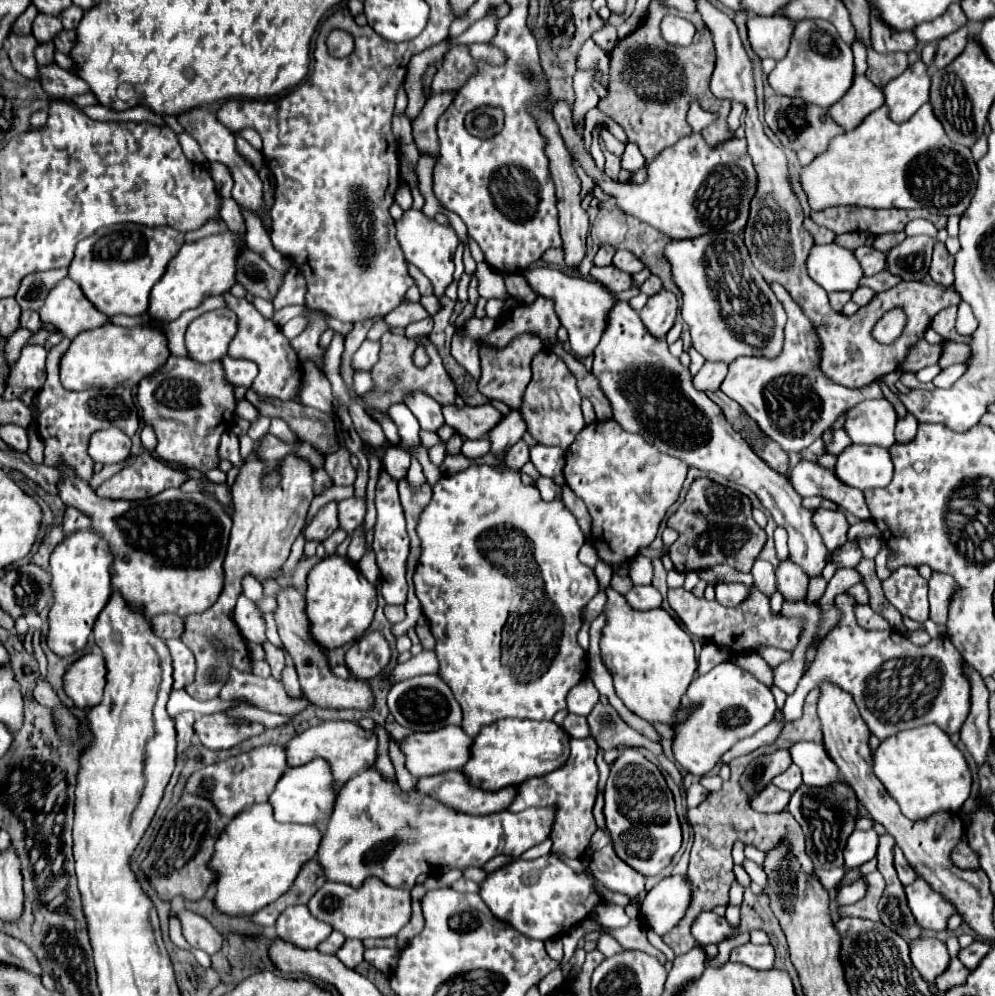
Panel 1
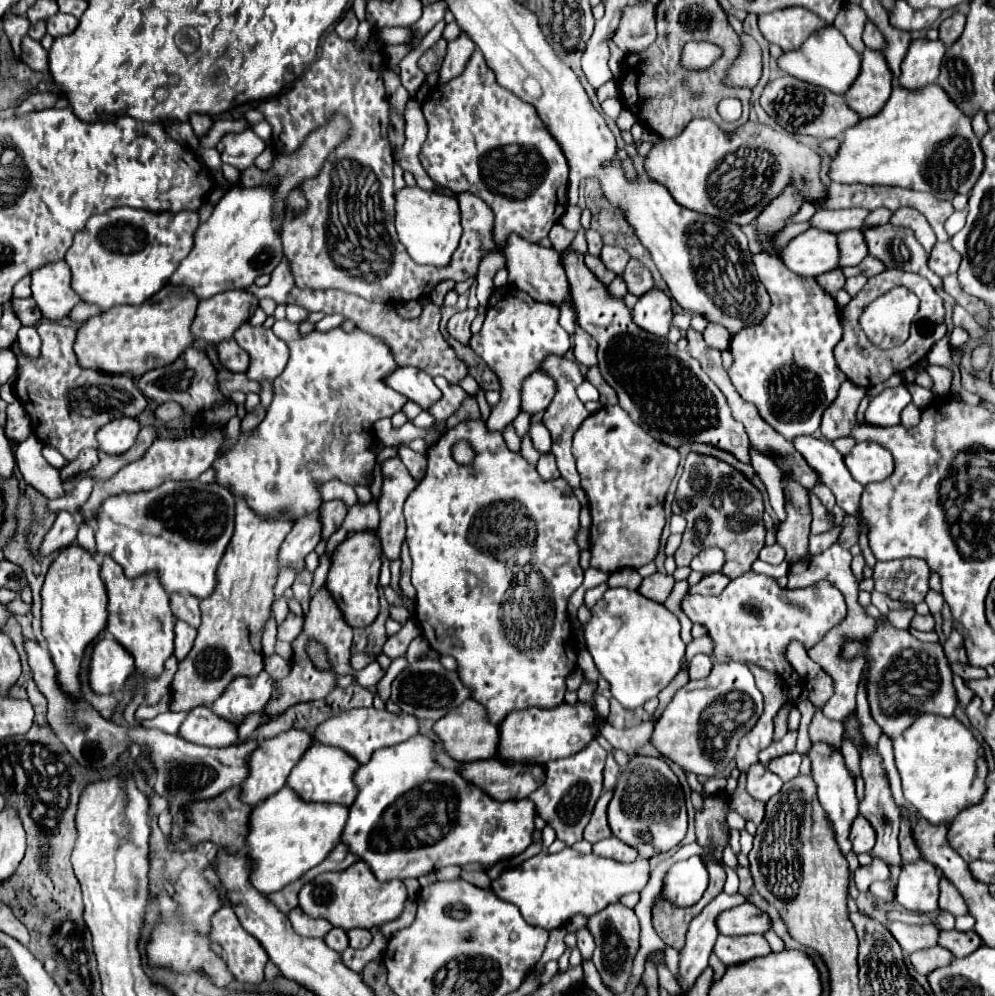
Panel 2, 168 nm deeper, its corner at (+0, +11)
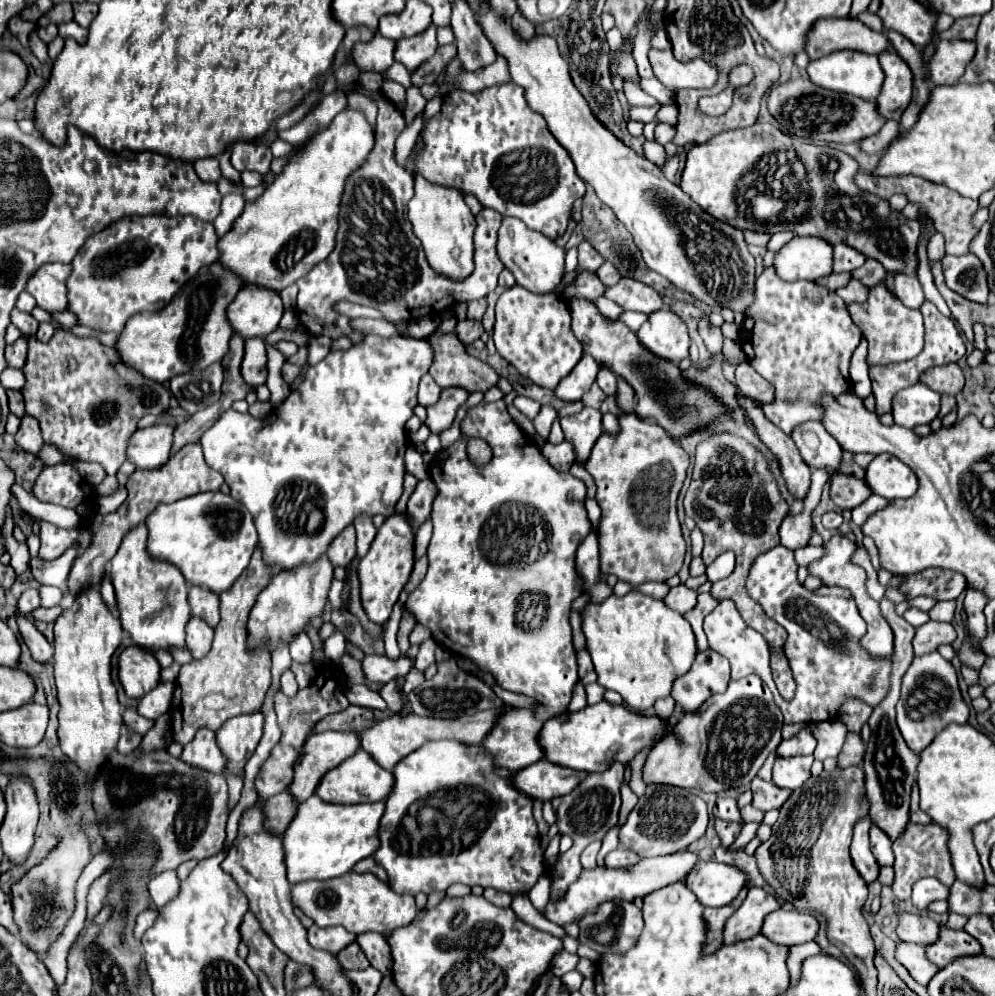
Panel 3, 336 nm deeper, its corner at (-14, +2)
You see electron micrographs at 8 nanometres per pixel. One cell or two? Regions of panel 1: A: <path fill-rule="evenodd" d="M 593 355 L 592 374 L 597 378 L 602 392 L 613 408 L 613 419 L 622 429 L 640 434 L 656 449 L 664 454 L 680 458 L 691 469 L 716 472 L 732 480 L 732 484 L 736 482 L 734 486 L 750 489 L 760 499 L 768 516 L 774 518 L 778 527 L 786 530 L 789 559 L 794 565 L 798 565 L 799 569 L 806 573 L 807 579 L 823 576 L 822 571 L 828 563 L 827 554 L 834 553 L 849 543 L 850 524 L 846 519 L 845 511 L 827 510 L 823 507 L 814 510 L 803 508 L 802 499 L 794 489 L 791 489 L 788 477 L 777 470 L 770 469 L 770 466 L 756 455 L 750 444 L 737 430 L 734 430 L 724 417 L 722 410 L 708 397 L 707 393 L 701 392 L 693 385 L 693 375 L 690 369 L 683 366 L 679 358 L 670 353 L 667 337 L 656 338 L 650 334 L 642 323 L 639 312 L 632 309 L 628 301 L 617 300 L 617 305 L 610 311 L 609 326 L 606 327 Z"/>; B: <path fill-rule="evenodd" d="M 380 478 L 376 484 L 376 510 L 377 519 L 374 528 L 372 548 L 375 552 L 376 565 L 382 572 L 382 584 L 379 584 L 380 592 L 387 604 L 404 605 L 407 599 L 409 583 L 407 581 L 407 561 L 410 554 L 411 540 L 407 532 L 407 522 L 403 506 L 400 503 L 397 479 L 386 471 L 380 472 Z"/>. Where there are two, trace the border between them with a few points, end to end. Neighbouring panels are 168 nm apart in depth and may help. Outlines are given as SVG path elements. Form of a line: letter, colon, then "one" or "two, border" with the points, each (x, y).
A: two, border (813, 510), (810, 515), (810, 521), (819, 534), (822, 544), (829, 552)
B: one

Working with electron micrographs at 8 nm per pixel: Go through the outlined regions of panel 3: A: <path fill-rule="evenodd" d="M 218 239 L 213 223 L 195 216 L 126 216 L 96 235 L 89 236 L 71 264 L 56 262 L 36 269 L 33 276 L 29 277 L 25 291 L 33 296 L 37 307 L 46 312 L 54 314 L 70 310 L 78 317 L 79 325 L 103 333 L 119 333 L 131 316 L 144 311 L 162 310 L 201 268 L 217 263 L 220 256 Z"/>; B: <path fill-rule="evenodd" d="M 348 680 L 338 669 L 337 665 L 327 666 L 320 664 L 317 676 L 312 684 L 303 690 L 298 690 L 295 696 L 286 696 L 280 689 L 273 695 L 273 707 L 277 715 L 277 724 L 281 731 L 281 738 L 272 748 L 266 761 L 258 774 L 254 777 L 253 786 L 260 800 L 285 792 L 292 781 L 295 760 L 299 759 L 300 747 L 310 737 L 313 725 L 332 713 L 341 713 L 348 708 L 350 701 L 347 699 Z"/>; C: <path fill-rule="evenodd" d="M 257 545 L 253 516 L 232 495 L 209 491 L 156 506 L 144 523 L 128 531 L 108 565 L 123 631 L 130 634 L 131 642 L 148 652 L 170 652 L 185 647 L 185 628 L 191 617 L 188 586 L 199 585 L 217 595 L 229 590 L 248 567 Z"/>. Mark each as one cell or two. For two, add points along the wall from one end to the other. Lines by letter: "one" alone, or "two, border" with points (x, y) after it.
A: two, border (71, 264), (66, 283), (69, 309)
B: one
C: two, border (142, 523), (146, 529), (145, 550), (154, 559), (171, 563), (180, 572), (188, 585)

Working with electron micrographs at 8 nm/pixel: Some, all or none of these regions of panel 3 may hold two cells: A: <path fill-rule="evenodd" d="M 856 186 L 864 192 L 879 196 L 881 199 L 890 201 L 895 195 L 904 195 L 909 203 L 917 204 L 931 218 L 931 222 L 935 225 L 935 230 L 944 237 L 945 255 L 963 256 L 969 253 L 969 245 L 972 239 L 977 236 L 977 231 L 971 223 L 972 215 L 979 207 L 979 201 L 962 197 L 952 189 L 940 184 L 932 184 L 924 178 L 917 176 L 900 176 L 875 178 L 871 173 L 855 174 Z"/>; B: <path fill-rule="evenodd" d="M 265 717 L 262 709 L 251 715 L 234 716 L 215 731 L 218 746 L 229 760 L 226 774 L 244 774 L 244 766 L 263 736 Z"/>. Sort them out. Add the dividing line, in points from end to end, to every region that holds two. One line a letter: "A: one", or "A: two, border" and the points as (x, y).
A: one
B: one

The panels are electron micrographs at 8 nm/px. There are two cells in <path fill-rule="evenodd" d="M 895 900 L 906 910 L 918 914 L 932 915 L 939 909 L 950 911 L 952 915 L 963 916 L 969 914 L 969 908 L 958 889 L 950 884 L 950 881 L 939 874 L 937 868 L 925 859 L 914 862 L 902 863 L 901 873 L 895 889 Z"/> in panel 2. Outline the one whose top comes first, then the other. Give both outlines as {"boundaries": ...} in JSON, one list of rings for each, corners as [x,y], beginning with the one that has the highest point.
{"boundaries":[[[[925,859],[902,863],[895,889],[895,900],[906,910],[932,915],[939,910],[941,874]]],[[[941,876],[939,881],[939,909],[950,911],[952,915],[963,916],[969,914],[969,908],[958,889],[950,884],[950,881]]]]}

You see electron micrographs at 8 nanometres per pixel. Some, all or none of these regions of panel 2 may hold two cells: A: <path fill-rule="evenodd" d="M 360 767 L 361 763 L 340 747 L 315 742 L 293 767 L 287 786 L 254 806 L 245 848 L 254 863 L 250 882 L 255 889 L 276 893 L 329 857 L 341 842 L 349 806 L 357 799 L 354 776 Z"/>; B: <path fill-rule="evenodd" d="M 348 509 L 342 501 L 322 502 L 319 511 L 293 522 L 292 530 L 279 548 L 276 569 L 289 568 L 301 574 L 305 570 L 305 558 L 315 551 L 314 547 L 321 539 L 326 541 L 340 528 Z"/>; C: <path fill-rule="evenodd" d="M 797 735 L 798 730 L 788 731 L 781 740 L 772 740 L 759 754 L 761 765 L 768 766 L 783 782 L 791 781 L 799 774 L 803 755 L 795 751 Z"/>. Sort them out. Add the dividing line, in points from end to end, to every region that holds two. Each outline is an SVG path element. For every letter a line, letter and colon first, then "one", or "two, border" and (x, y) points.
A: two, border (287, 786), (290, 786), (300, 796), (309, 801), (337, 802), (348, 806)
B: two, border (319, 511), (318, 523), (319, 536), (321, 538)
C: two, border (794, 751), (774, 757), (767, 765)

